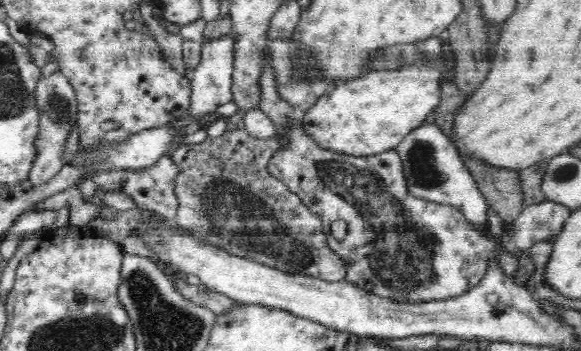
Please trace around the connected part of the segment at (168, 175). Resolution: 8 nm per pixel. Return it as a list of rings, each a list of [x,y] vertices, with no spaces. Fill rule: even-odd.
[[[170,156],[159,158],[155,164],[144,169],[115,169],[112,171],[99,171],[91,176],[98,188],[109,192],[127,194],[135,201],[139,209],[156,212],[164,216],[166,220],[175,221],[178,211],[178,200],[174,194],[174,180],[178,175],[178,166],[171,161]]]

